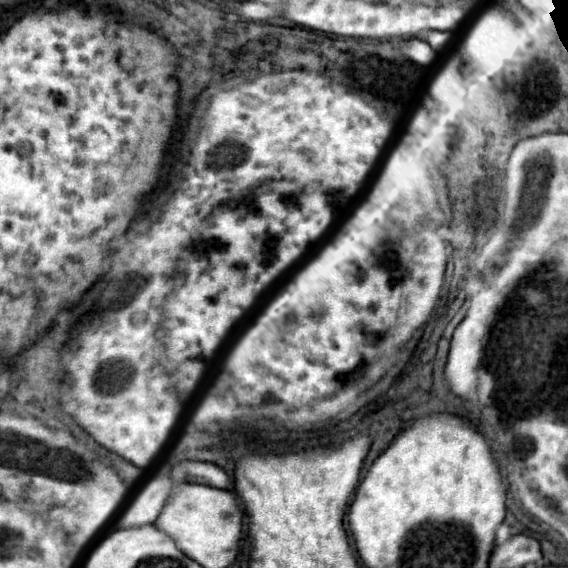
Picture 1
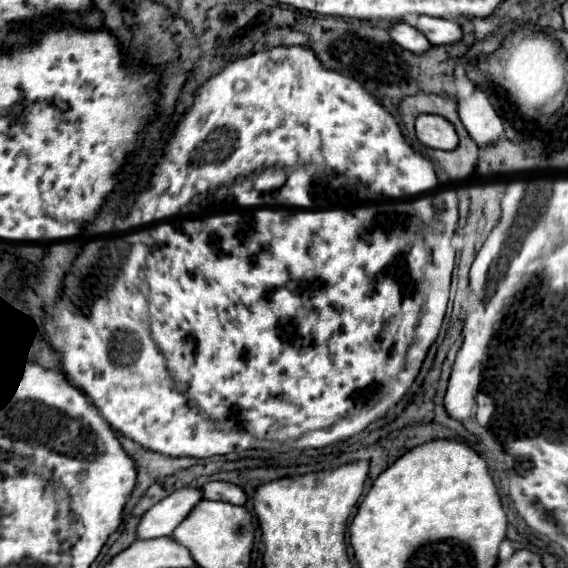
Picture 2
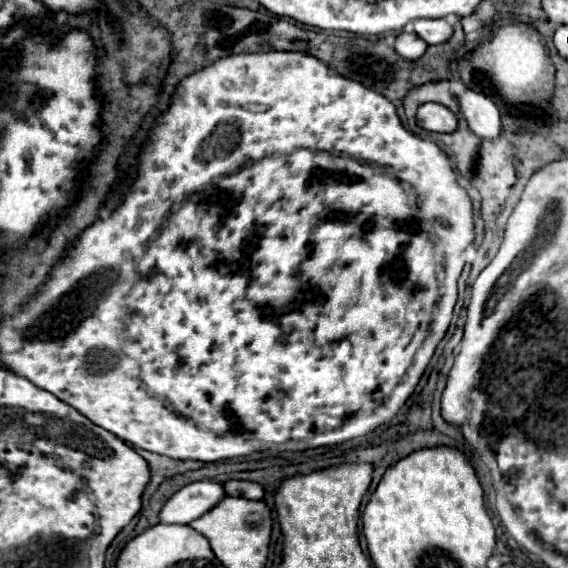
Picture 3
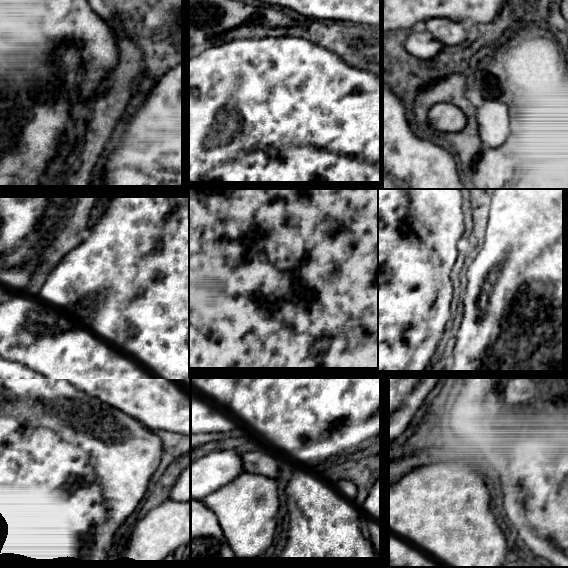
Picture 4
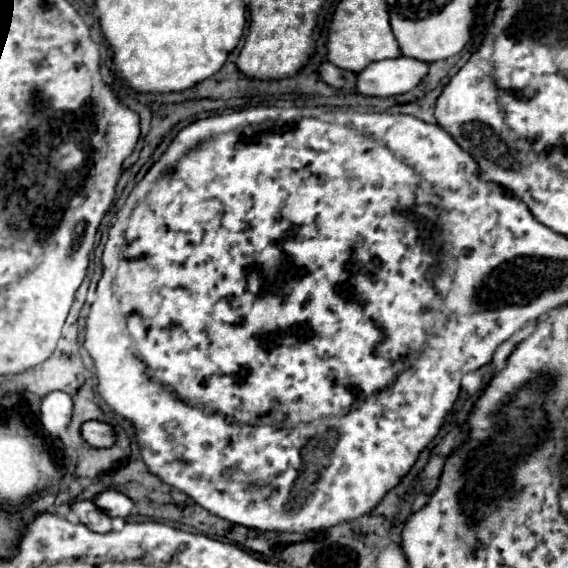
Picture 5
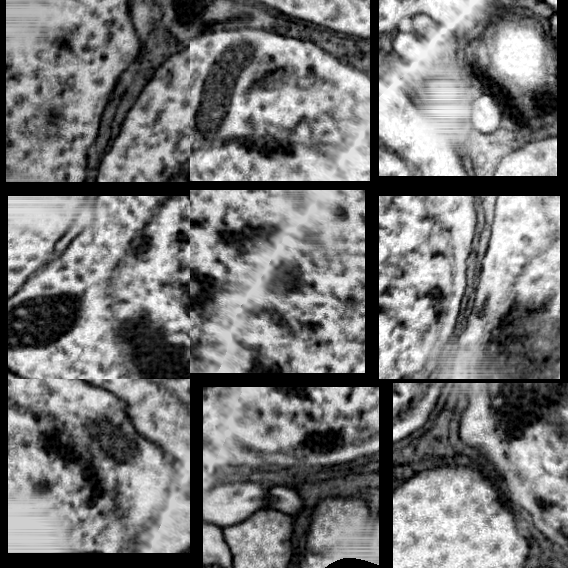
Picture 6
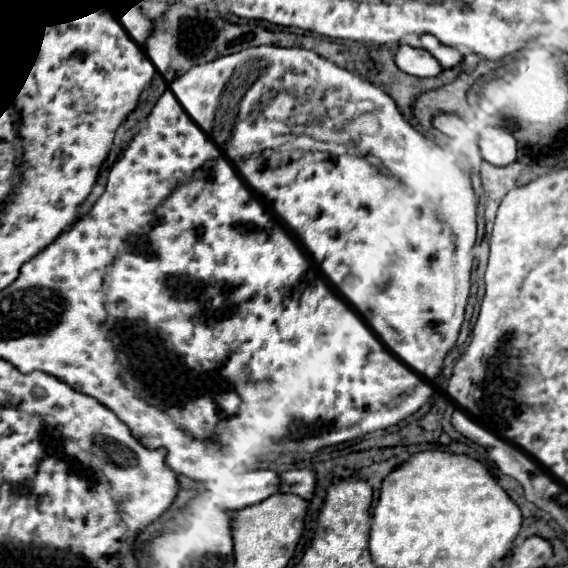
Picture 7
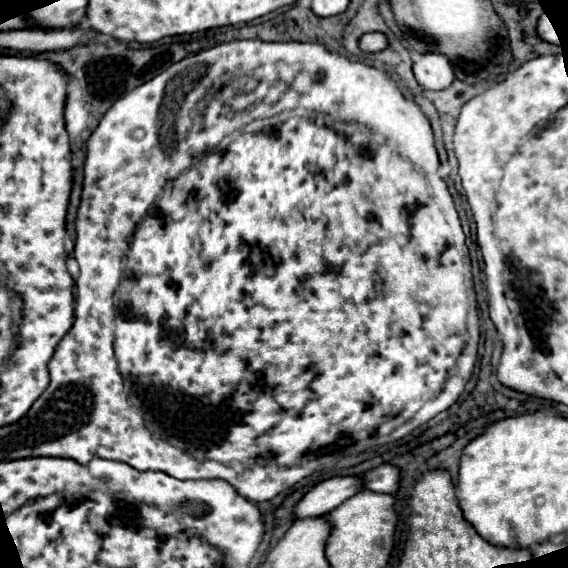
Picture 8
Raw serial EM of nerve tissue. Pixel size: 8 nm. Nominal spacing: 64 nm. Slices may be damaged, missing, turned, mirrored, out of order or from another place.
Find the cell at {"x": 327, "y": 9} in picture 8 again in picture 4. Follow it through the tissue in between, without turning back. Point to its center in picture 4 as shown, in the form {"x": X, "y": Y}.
{"x": 421, "y": 44}

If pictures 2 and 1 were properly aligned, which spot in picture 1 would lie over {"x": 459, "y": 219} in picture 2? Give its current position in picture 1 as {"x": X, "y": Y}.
{"x": 453, "y": 219}

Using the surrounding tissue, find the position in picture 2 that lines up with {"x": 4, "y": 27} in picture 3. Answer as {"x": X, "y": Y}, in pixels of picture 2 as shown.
{"x": 21, "y": 43}

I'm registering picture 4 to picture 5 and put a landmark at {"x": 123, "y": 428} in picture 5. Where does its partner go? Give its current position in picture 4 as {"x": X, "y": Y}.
{"x": 428, "y": 124}

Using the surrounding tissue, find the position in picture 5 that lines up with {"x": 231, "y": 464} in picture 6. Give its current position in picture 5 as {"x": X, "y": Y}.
{"x": 378, "y": 111}

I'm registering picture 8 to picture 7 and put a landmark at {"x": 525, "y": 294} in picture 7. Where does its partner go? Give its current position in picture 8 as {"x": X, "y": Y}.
{"x": 506, "y": 188}

